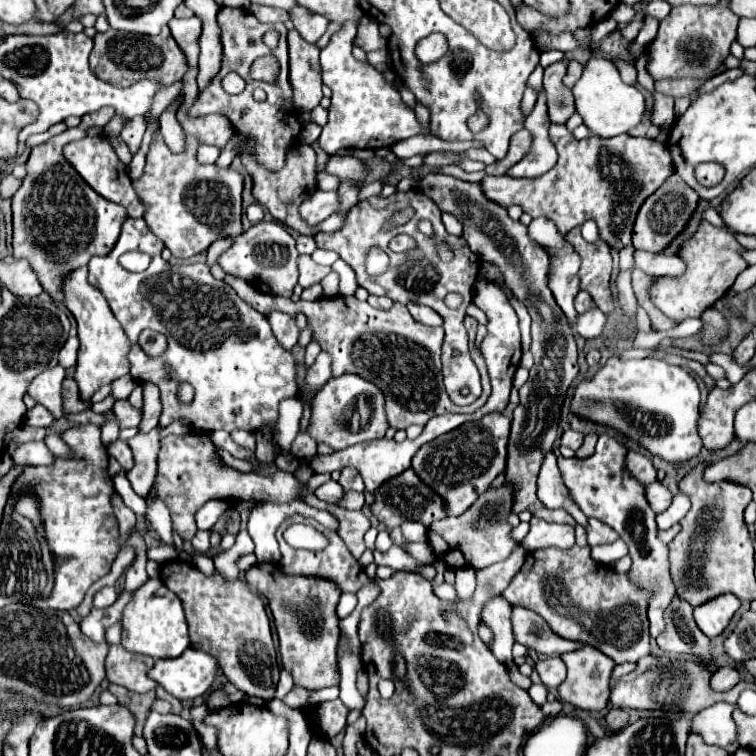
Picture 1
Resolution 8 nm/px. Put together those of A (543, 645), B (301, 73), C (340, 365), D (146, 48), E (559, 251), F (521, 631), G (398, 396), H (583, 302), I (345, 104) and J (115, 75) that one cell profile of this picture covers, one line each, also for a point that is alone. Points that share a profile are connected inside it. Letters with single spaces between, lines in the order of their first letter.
A F
B
C G
D J
E
H
I

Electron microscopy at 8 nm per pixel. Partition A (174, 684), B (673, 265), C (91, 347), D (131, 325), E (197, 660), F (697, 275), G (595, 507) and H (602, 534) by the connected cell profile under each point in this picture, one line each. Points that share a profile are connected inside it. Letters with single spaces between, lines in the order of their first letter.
A E
B
C
D
F
G
H

